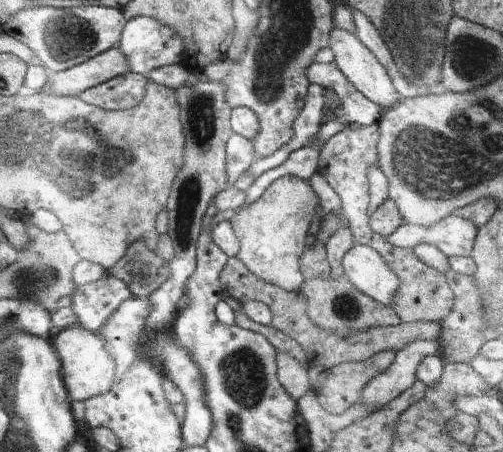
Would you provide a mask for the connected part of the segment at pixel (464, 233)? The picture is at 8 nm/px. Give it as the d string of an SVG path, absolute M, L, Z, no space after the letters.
M453 214L429 228L404 222L387 237L397 248L439 250L449 257L470 257L479 230L470 220Z

